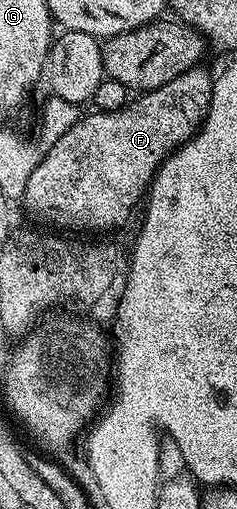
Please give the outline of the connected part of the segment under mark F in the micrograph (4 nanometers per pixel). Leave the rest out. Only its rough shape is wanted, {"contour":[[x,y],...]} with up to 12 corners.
{"contour":[[188,70],[50,144],[20,201],[46,227],[130,221],[205,123]]}

